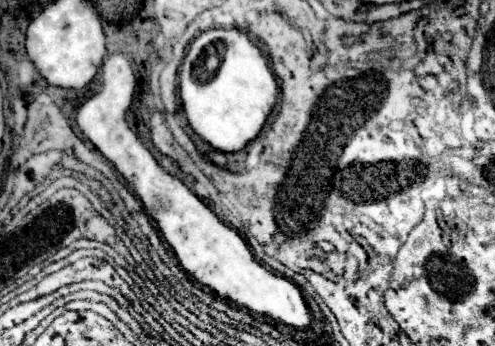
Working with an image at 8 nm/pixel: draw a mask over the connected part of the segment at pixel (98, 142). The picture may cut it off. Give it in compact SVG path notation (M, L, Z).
M114 52L104 60L102 78L102 90L80 106L76 122L84 136L114 164L122 178L132 186L134 194L142 200L148 216L156 220L160 234L174 250L182 270L220 298L226 298L250 312L268 316L274 322L292 326L296 330L310 330L314 318L300 288L288 278L260 266L242 236L234 228L222 224L212 208L208 208L178 178L164 172L150 150L128 128L126 110L132 104L136 78L128 58L122 52Z

